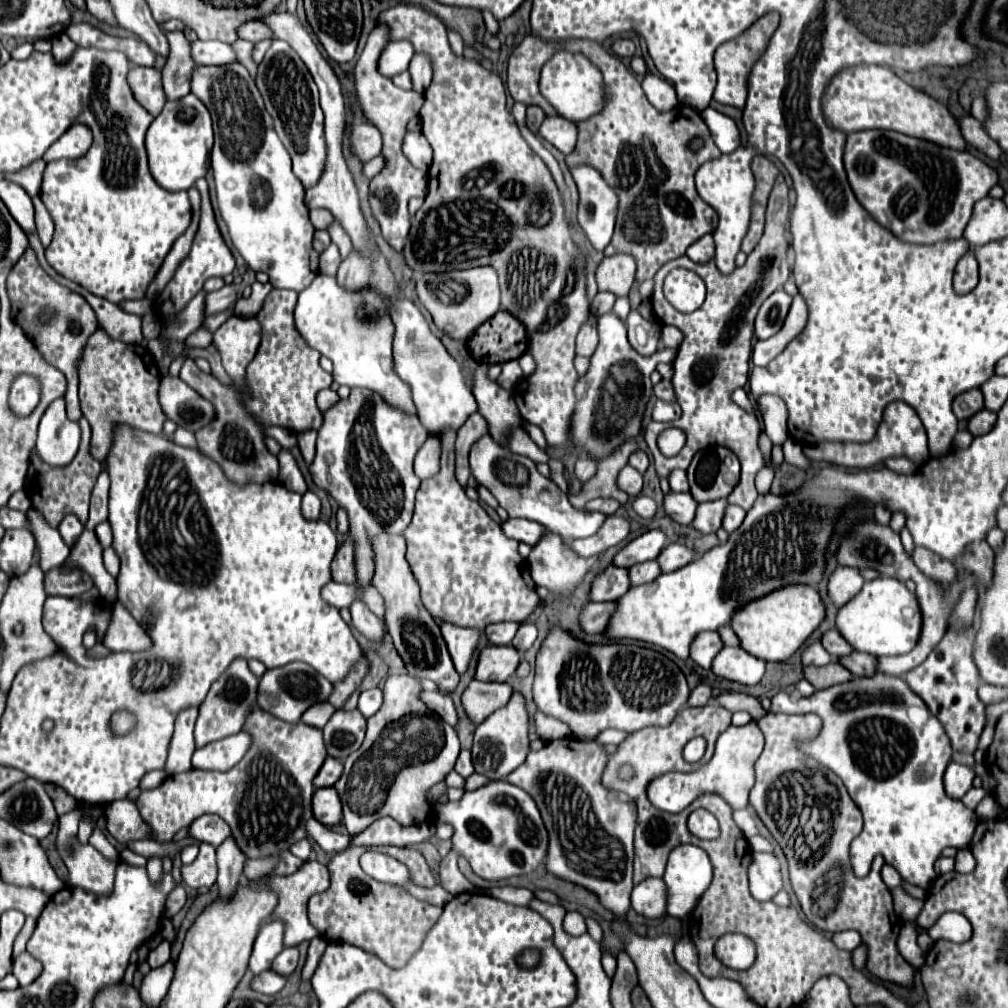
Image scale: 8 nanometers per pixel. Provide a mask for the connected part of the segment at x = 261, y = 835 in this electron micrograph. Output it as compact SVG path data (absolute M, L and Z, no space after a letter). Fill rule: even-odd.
M253 707L251 713L245 719L243 731L253 735L251 747L247 749L247 755L229 771L199 771L191 769L187 773L169 775L159 787L151 791L141 791L137 797L137 807L145 823L151 825L153 837L157 841L171 841L173 835L181 829L191 825L195 819L205 814L219 815L225 819L231 827L231 835L235 837L241 851L251 857L269 857L271 853L285 851L293 845L293 841L299 841L305 837L305 823L313 817L311 813L311 797L315 793L313 777L323 765L327 751L323 745L323 733L315 727L307 727L307 723L283 723L281 719L271 717L271 713L265 713L259 707ZM187 777L195 777L195 791L187 791Z

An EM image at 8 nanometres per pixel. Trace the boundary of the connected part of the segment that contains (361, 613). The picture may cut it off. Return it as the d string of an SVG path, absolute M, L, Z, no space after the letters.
M355 599L349 609L351 609L351 617L353 617L353 627L357 627L371 641L381 643L383 621L379 617L375 617L361 599Z

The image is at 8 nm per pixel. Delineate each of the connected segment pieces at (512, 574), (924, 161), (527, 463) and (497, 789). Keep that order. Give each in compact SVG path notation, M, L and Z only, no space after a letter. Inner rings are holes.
M443 431L441 435L441 469L439 469L439 475L433 475L431 479L425 479L421 481L421 487L417 491L417 501L415 501L415 513L413 513L413 521L411 525L405 529L403 537L407 541L407 563L411 563L411 573L415 575L415 581L419 583L421 587L421 601L425 605L427 611L431 611L431 615L437 619L437 621L449 621L453 625L459 625L459 627L473 627L473 629L485 629L489 623L501 623L501 621L515 621L515 623L523 623L533 611L535 607L539 605L539 595L537 595L537 587L535 587L535 581L531 579L529 571L527 571L527 561L519 555L517 551L517 541L515 539L509 539L503 535L501 527L485 513L485 509L477 503L477 501L471 501L463 487L457 483L455 479L455 437L457 433L455 431Z
M881 129L849 133L843 161L857 201L873 215L873 219L877 219L883 227L907 243L937 243L941 239L959 239L971 217L973 205L983 199L997 183L997 173L971 153L945 149L923 139Z
M483 435L479 441L473 443L473 447L469 451L469 467L471 467L471 475L493 493L493 497L509 513L509 517L531 519L551 531L557 527L555 533L567 535L565 537L567 543L581 539L581 537L591 537L593 533L599 531L599 527L607 519L599 511L579 511L579 509L571 507L567 501L567 495L551 479L543 477L529 457L515 455L515 453L503 449L501 445L497 445L493 441L491 435ZM517 467L525 469L525 473L527 473L525 479L515 479L515 473L521 473Z
M491 781L475 791L465 791L461 801L435 803L435 819L453 827L453 851L441 861L439 877L443 887L453 887L451 875L457 855L467 857L475 875L487 881L527 875L537 869L547 855L547 831L531 795L507 781Z

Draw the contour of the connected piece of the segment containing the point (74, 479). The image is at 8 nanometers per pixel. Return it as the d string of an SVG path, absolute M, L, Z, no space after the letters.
M85 417L79 419L79 427L81 427L81 445L79 445L79 451L75 455L75 459L65 465L65 467L51 467L47 463L43 463L35 451L31 451L31 473L33 473L33 489L37 491L35 497L31 497L31 505L35 507L35 511L39 511L47 523L51 523L51 527L59 527L61 519L69 513L77 515L81 523L87 521L87 511L89 511L89 495L91 495L91 489L95 485L95 479L97 475L101 473L101 463L97 459L91 457L89 453L89 439L91 439L91 429L89 429L89 423Z

